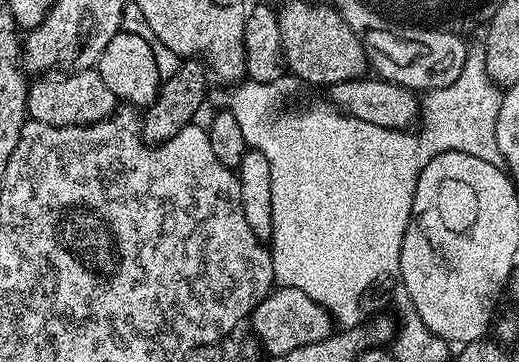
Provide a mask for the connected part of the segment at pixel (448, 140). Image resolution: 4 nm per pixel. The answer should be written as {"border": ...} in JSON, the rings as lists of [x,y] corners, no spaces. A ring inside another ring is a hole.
{"border":[[[469,51],[464,60],[462,74],[454,83],[445,88],[434,88],[425,91],[422,96],[422,123],[419,125],[420,133],[416,130],[401,130],[399,128],[383,128],[382,126],[370,126],[370,122],[362,122],[358,118],[348,115],[347,112],[337,110],[335,107],[328,108],[300,108],[297,112],[280,112],[280,103],[298,87],[295,76],[286,74],[269,84],[254,82],[245,79],[243,83],[228,96],[227,109],[235,114],[240,124],[244,125],[246,142],[257,152],[266,154],[270,162],[270,206],[272,207],[272,238],[270,251],[272,265],[276,275],[275,283],[282,288],[291,288],[294,284],[306,284],[308,290],[312,290],[314,301],[331,313],[333,321],[343,329],[353,328],[361,323],[364,314],[360,312],[362,296],[378,281],[390,276],[395,277],[400,271],[400,251],[402,250],[402,238],[406,234],[406,226],[410,222],[412,203],[414,202],[414,190],[418,186],[418,178],[422,170],[432,159],[443,152],[465,152],[474,154],[474,158],[482,158],[482,162],[503,165],[502,150],[498,150],[498,138],[496,137],[496,122],[500,109],[501,89],[492,83],[488,72],[484,68],[484,57],[479,51]]]}

